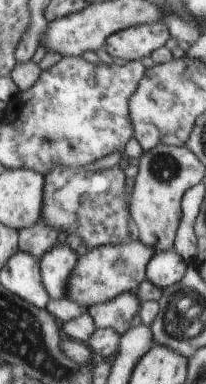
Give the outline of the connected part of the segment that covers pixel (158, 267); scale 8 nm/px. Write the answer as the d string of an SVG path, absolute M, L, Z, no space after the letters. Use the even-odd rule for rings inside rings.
M173 249L161 252L155 252L150 265L147 266L147 279L161 289L165 289L183 279L187 271L187 265L182 256Z

